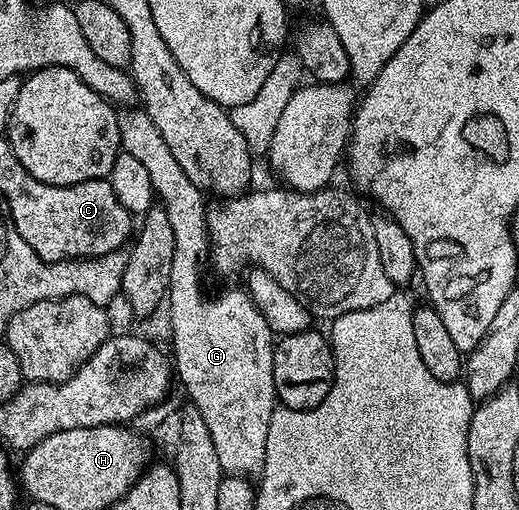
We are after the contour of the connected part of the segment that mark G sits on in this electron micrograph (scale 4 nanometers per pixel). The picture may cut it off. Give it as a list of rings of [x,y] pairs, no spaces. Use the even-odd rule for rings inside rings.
[[[124,108],[117,113],[120,148],[123,153],[134,156],[146,167],[146,176],[150,176],[152,193],[170,216],[170,224],[174,228],[174,264],[170,264],[170,280],[166,295],[166,310],[172,317],[172,350],[174,372],[184,384],[188,393],[187,401],[196,406],[200,415],[210,428],[210,436],[214,439],[214,452],[218,452],[218,464],[225,475],[234,478],[251,479],[264,472],[264,464],[268,460],[268,433],[270,432],[270,416],[278,409],[278,399],[274,388],[274,335],[262,312],[252,302],[247,289],[224,290],[213,298],[207,298],[200,287],[200,273],[210,258],[208,241],[208,206],[205,191],[192,183],[190,176],[182,172],[178,160],[170,152],[166,140],[162,140],[162,132],[154,128],[154,120],[143,108]]]

